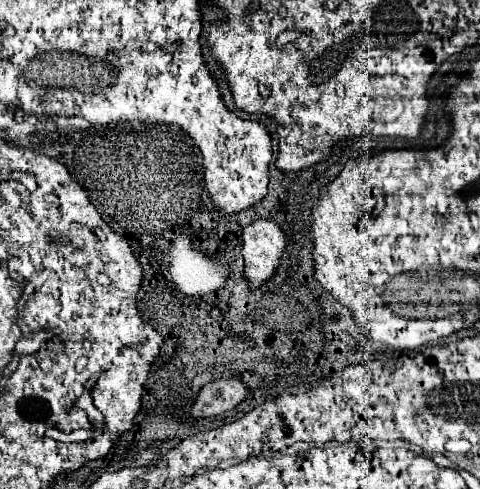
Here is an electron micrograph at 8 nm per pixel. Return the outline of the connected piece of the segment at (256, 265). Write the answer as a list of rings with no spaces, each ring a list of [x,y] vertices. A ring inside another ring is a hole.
[[[254,220],[252,224],[248,224],[242,230],[242,240],[244,240],[242,256],[244,256],[244,264],[246,264],[244,278],[250,288],[260,288],[260,286],[268,284],[270,278],[276,274],[276,268],[280,266],[282,254],[288,246],[288,236],[274,220]]]

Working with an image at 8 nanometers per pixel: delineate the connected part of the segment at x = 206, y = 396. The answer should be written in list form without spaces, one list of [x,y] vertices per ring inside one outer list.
[[[232,378],[232,380],[216,380],[206,384],[198,400],[192,406],[192,416],[194,418],[206,418],[206,416],[218,416],[224,414],[226,410],[236,408],[242,400],[248,398],[248,388],[244,382]]]

